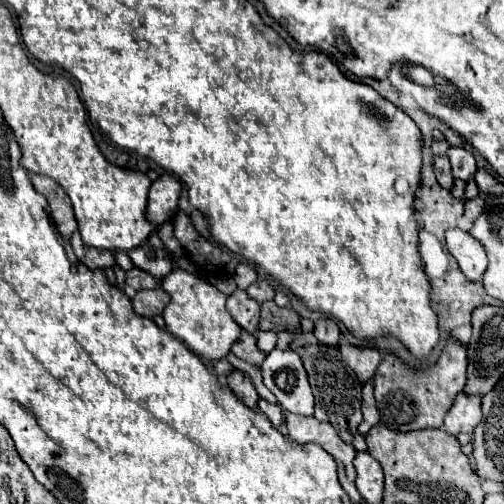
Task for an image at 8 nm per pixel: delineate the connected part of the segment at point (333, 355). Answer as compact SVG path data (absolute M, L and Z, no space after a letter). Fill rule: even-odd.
M312 333L294 335L294 341L290 343L290 349L296 351L302 357L302 361L304 361L304 367L306 367L308 377L310 377L310 385L312 385L316 407L326 411L326 415L330 419L330 425L334 425L334 429L338 431L342 441L352 443L352 437L354 437L354 433L356 433L356 429L358 429L358 425L362 421L362 411L360 411L362 385L358 383L356 375L342 361L342 357L340 357L336 347L328 349L328 347L320 345Z

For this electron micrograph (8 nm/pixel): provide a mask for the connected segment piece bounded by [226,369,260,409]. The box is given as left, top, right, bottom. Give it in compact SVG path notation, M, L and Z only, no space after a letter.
M232 369L228 375L226 375L226 381L228 381L228 387L238 395L238 399L248 405L250 409L256 409L258 407L258 393L252 385L252 379L250 375L242 373L240 369Z

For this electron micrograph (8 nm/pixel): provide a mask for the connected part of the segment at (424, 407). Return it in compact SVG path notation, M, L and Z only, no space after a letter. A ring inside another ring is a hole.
M452 339L444 347L438 363L424 371L412 371L392 355L386 355L374 375L374 397L382 425L392 431L416 431L416 429L440 429L444 415L466 383L466 349Z

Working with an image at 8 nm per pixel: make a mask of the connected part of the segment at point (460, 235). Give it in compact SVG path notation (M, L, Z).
M448 229L446 231L446 247L450 251L450 255L458 261L462 273L472 279L478 281L486 269L486 251L482 249L480 241L474 241L474 237L470 237L468 231L462 229Z

